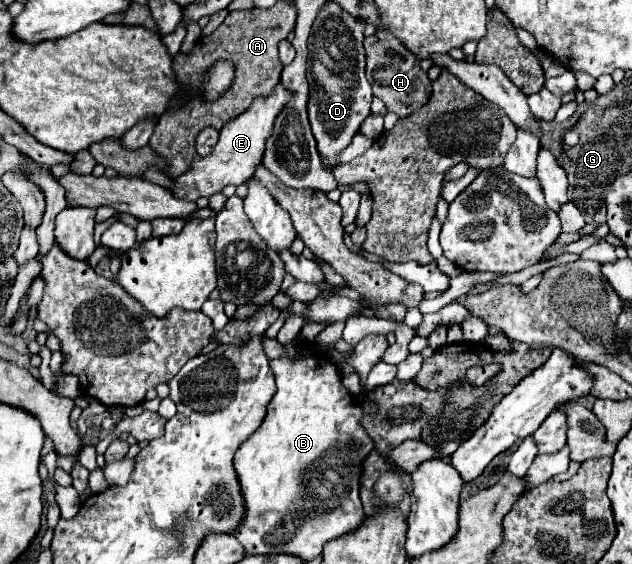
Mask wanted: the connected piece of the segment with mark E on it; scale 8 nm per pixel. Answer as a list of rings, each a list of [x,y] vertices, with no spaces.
[[[282,82],[274,86],[272,94],[268,94],[268,96],[256,96],[252,100],[252,104],[248,106],[248,110],[244,110],[240,116],[236,116],[228,124],[224,124],[224,128],[220,130],[220,140],[218,140],[216,148],[212,150],[212,154],[206,156],[206,158],[198,156],[192,162],[192,170],[186,172],[186,174],[182,174],[182,176],[178,176],[174,180],[172,192],[180,200],[192,200],[192,202],[196,202],[200,196],[212,196],[212,194],[220,192],[228,184],[240,186],[246,178],[250,178],[254,174],[256,164],[262,162],[264,144],[272,136],[274,120],[278,118],[278,114],[286,108],[286,104],[292,98],[294,98],[294,94],[288,88],[284,88]]]

